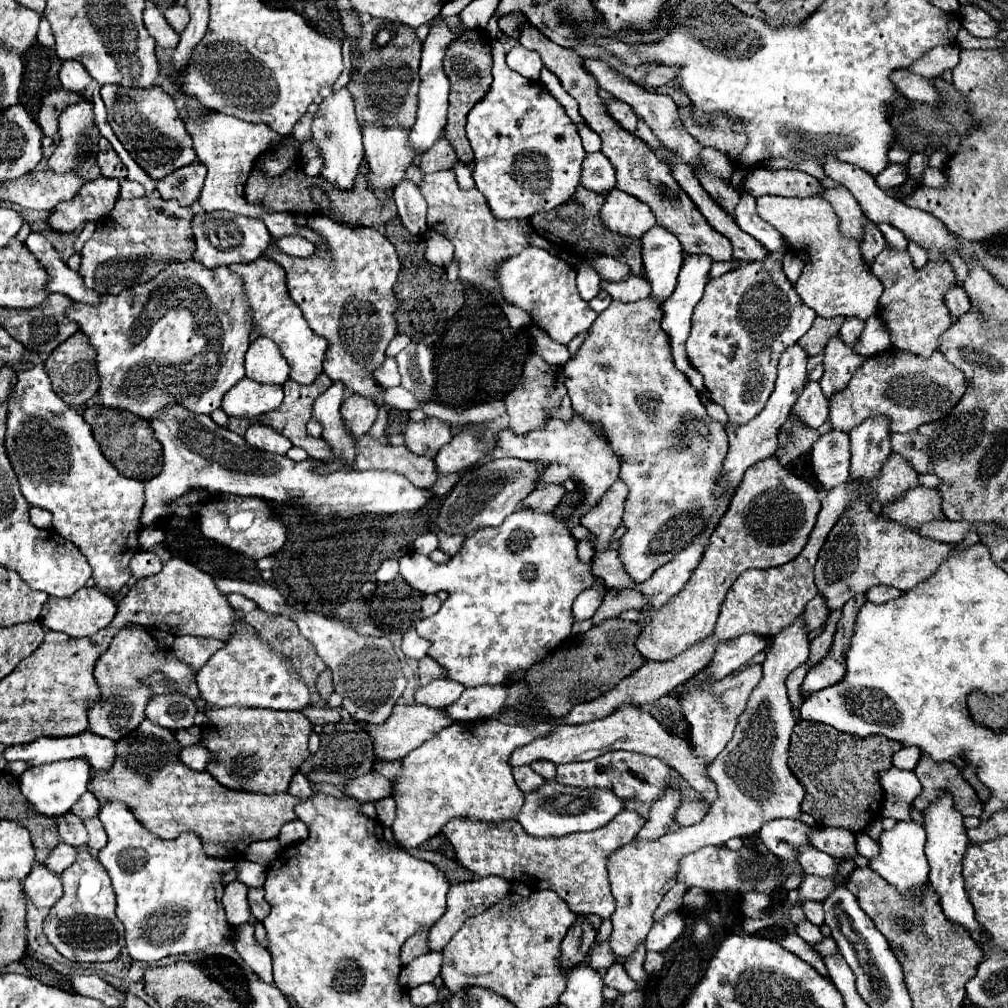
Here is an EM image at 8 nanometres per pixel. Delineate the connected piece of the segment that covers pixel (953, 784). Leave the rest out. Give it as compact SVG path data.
M922 755L914 773L922 783L922 793L912 801L912 807L916 811L922 813L942 793L950 793L954 799L954 809L958 813L962 813L964 817L968 815L980 817L982 803L956 765L946 763L946 761L936 763L928 755Z

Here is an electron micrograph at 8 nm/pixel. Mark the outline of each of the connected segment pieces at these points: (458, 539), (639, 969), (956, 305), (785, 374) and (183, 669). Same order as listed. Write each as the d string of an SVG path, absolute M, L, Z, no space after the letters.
M436 533L438 535L438 539L440 539L440 549L442 551L446 551L446 553L450 553L450 555L454 555L454 553L458 553L458 549L462 547L462 543L464 543L464 537L462 535L446 535L446 533Z
M642 943L642 945L636 947L634 957L626 957L626 959L624 959L624 969L626 969L626 973L636 981L636 989L638 989L638 991L644 989L646 979L646 973L644 973L644 967L642 967L644 957L646 957L646 947L644 947L644 943Z
M954 287L954 289L950 289L950 291L946 293L946 305L948 305L948 309L950 309L952 321L958 321L962 315L966 315L966 313L972 309L970 299L966 297L966 293L964 293L962 287Z
M798 344L788 347L782 357L780 357L780 363L778 363L778 379L776 379L776 389L772 391L766 407L758 413L758 417L754 417L752 421L748 421L746 425L728 425L728 417L726 417L726 411L716 405L716 403L708 403L706 405L706 411L708 415L714 419L714 421L720 421L728 433L728 441L730 441L730 449L728 449L728 455L726 455L726 461L724 461L724 471L722 471L722 477L726 477L726 483L720 483L720 485L726 485L726 491L734 493L744 471L766 459L766 457L772 457L778 449L778 431L780 427L784 425L784 421L788 419L790 411L792 411L792 405L798 401L804 385L806 385L806 377L808 377L808 371L806 371L806 363L808 363L808 355L805 350Z
M120 629L108 651L96 663L96 681L100 685L102 699L98 701L98 707L92 707L88 713L90 731L112 741L120 741L122 737L130 735L144 721L144 707L152 697L152 691L142 683L142 679L154 671L164 673L166 679L186 697L194 701L200 697L192 669L186 663L180 663L172 649L160 649L152 635L144 629Z

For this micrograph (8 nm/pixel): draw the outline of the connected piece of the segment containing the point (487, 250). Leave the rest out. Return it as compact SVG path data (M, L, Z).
M436 171L424 175L420 181L420 191L428 203L428 227L444 235L454 245L454 259L460 265L460 281L466 281L474 287L490 291L496 299L502 299L500 283L496 281L496 265L502 259L514 257L516 253L530 247L530 235L534 233L528 219L500 221L492 217L488 201L482 193L474 189L460 189L454 171Z

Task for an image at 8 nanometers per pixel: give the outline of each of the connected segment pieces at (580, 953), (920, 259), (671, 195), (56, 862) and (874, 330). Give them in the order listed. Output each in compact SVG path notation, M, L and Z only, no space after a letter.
M578 915L578 919L568 929L568 933L562 941L562 961L564 961L564 965L568 965L568 963L576 965L576 963L584 961L594 939L596 939L596 929L586 919L586 915Z
M914 241L908 243L908 253L910 253L916 269L922 269L928 263L928 253L924 253L924 249L920 249L920 245L914 245Z
M524 17L518 19L520 21L520 45L534 49L540 53L544 67L548 67L562 83L562 87L578 101L580 105L580 115L584 117L586 125L596 131L602 139L602 153L610 159L610 163L616 169L616 179L618 179L618 187L622 191L626 191L628 195L634 195L636 199L640 199L642 203L650 205L650 209L656 215L656 221L660 227L668 229L670 233L674 233L680 243L682 249L686 253L706 253L710 255L714 261L730 261L732 259L732 245L730 241L716 233L708 221L702 217L702 213L696 209L696 205L692 203L692 199L684 193L684 189L672 179L668 165L664 165L664 161L660 161L652 149L648 149L648 145L638 139L632 133L626 133L604 109L602 99L598 97L598 85L594 81L594 77L582 67L582 59L578 57L576 51L560 47L556 43L552 43L548 37L544 37L536 27L532 27Z
M60 843L52 853L50 857L46 859L46 867L52 871L52 873L62 873L64 869L68 869L74 861L76 861L76 853L78 849L74 845L66 845L66 843Z
M872 315L866 321L866 327L856 343L856 353L864 355L864 357L872 357L876 353L882 353L890 347L890 337L888 337L888 329L884 327L884 323Z

